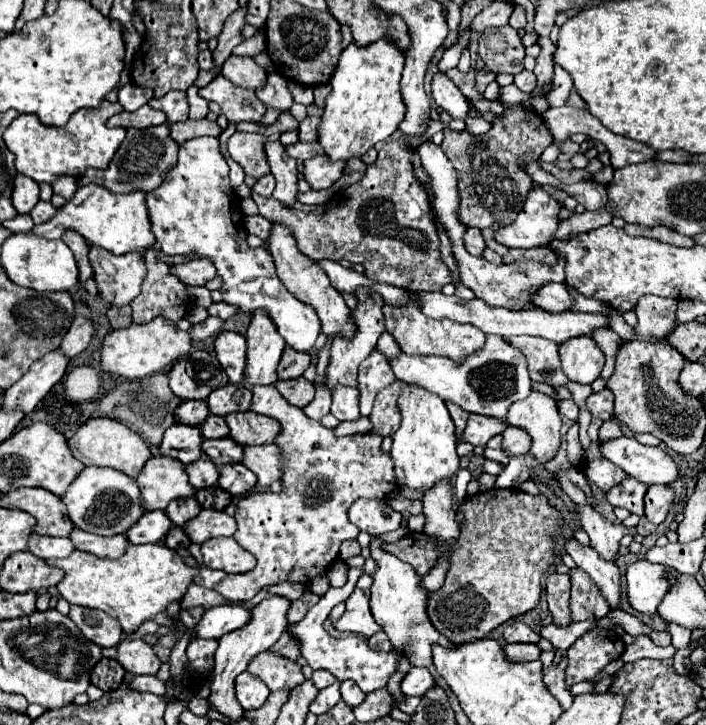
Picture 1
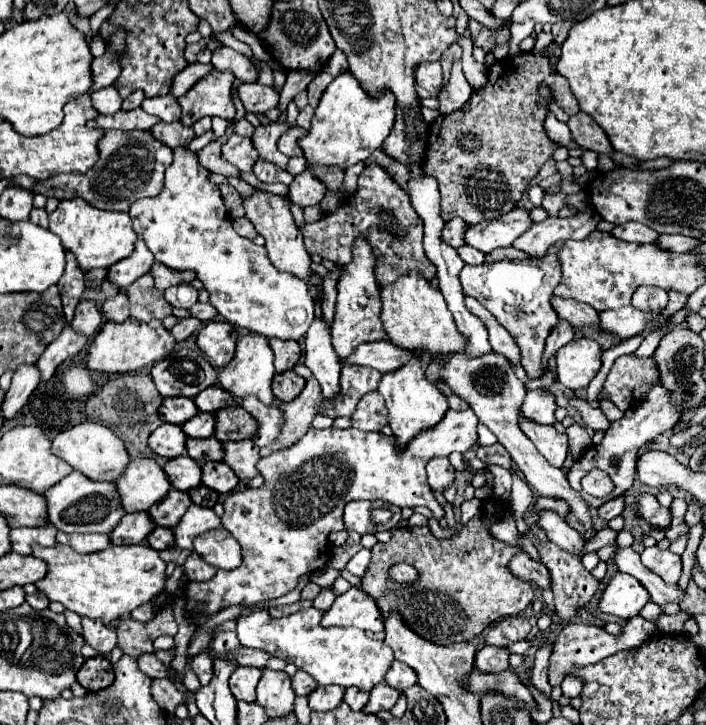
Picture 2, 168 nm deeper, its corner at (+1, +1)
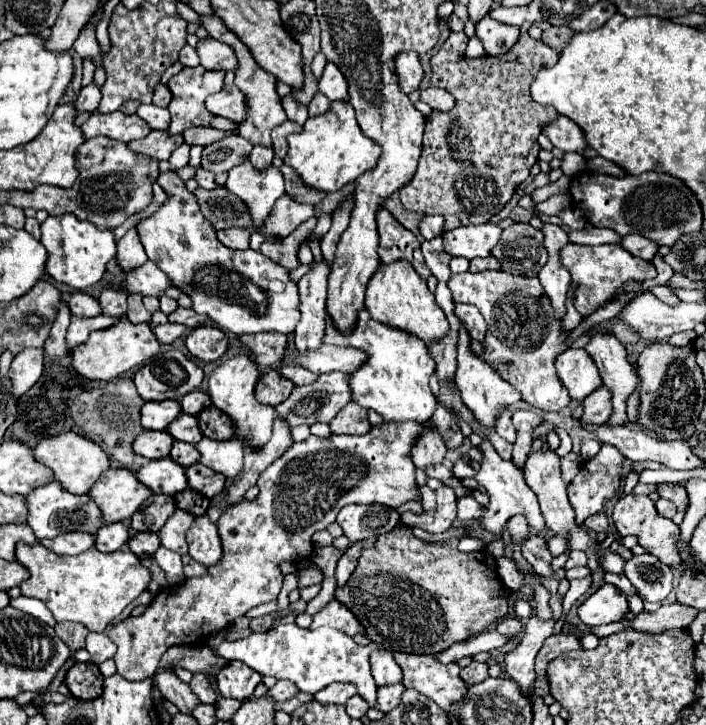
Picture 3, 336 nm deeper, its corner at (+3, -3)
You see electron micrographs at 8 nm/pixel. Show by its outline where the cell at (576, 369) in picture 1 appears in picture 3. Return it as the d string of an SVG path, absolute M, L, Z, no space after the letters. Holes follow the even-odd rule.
M584 348L564 350L556 358L556 370L558 378L574 400L584 400L602 384L598 368L594 366L594 360L590 358L590 354L586 354Z

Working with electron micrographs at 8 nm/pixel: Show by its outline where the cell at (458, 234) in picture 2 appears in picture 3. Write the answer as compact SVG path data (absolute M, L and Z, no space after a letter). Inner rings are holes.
M424 216L420 222L420 232L426 240L442 236L444 232L444 218L442 216Z

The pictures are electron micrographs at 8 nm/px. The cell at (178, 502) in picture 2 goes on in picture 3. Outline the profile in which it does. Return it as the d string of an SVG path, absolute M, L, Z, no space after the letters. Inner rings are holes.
M158 494L148 498L142 504L142 510L138 510L132 516L130 528L134 532L158 532L162 528L162 522L166 522L176 510L176 502L168 494Z

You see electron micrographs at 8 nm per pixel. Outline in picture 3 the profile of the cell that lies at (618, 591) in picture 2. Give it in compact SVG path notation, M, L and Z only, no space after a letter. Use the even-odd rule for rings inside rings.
M604 584L578 608L580 620L590 626L618 622L624 618L626 612L630 612L628 596L614 584Z

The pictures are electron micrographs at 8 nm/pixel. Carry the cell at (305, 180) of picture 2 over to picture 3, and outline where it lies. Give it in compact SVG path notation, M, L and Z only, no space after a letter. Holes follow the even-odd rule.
M284 194L274 206L274 218L270 218L270 230L266 230L266 234L278 234L278 238L284 238L314 214L316 208L312 204L300 204Z

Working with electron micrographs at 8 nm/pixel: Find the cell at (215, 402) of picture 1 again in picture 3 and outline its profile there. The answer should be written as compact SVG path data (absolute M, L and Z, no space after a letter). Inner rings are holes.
M194 390L194 392L186 394L186 396L180 400L180 406L182 406L182 412L184 412L184 414L198 416L204 408L212 406L212 402L210 402L210 396L208 396L206 392Z

